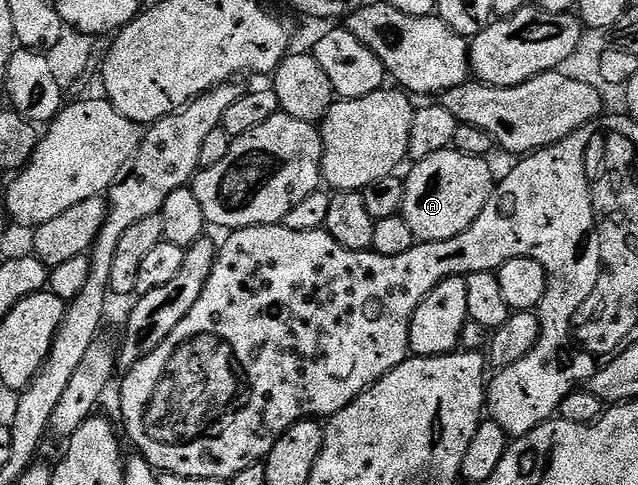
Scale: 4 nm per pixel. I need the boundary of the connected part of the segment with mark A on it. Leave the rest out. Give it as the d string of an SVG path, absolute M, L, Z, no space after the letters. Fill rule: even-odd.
M448 148L441 152L433 152L433 156L425 156L414 163L415 166L408 174L405 174L405 200L401 217L413 228L416 239L419 242L436 242L437 240L449 240L453 236L461 236L477 216L485 208L489 196L497 185L496 175L491 175L491 166L488 159L473 154L463 154L460 150Z

